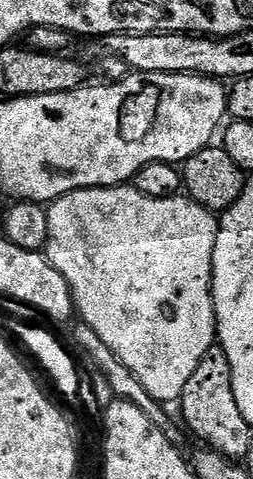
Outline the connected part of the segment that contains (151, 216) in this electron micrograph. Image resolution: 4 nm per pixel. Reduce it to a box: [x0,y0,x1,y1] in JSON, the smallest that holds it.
[46,185,220,404]

